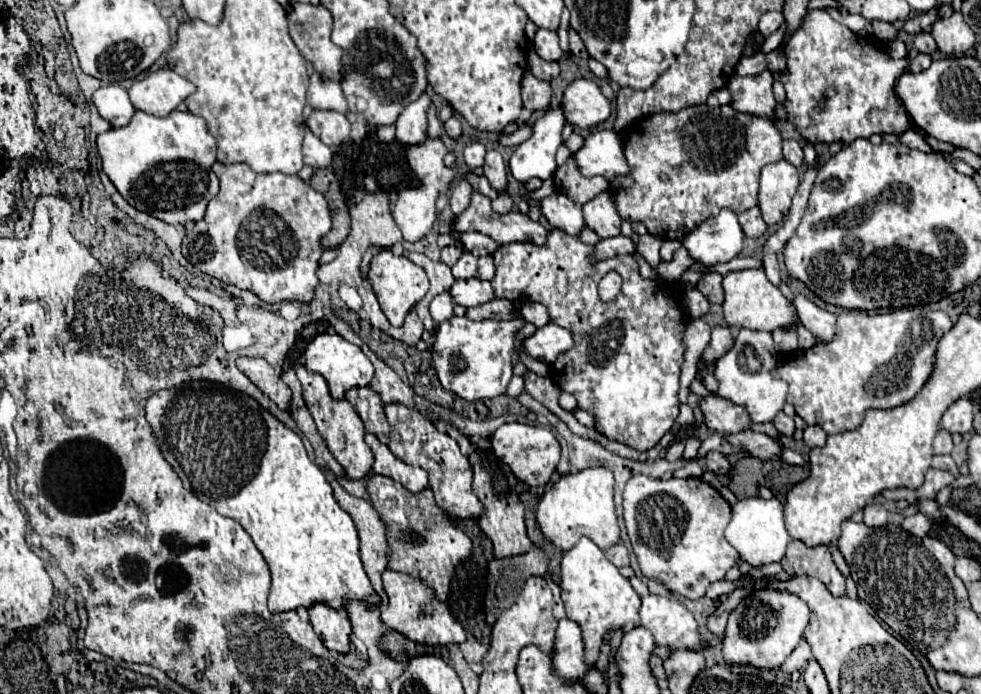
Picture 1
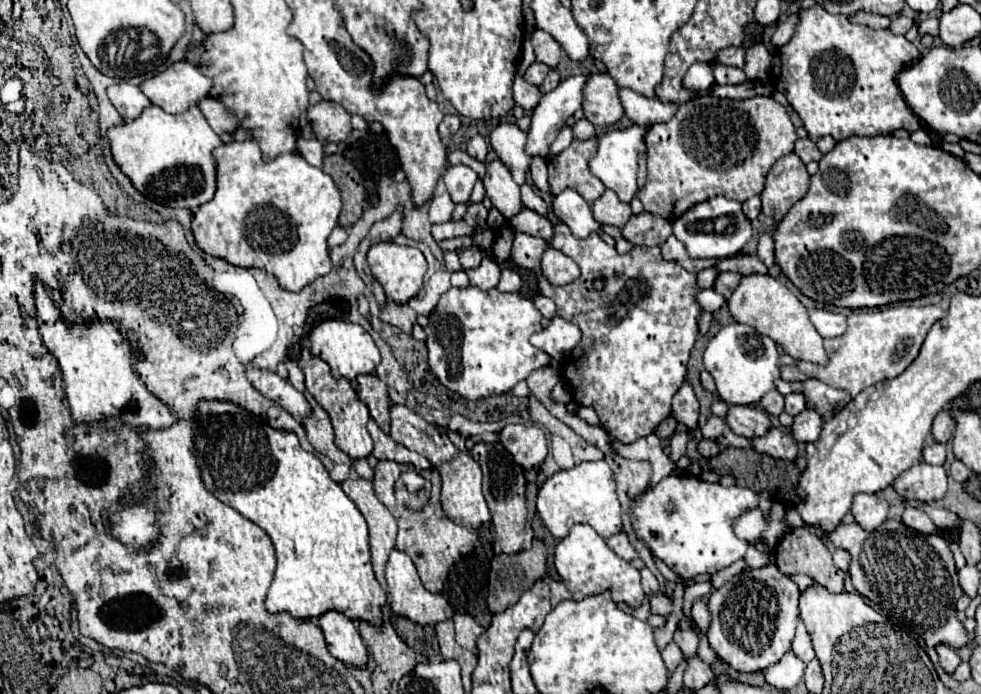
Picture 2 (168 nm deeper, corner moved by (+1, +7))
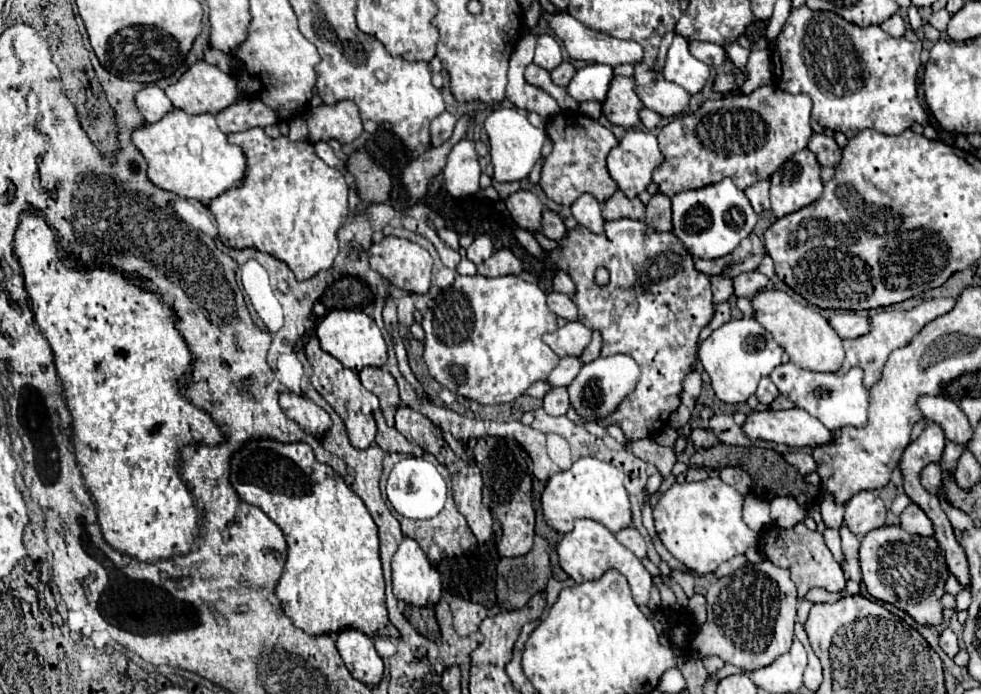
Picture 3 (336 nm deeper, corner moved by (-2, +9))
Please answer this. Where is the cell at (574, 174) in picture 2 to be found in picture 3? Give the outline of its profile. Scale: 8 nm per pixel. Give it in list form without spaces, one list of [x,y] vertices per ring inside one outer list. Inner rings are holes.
[[[559,113],[547,121],[547,135],[553,141],[553,151],[545,157],[539,185],[551,201],[571,205],[581,193],[591,193],[599,203],[605,203],[617,191],[617,183],[609,177],[605,167],[607,153],[617,145],[609,129],[583,113]]]

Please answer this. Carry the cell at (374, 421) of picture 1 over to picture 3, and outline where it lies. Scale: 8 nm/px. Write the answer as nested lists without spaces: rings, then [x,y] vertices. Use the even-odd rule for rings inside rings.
[[[365,367],[359,373],[359,377],[361,377],[363,387],[379,397],[381,411],[383,411],[387,425],[393,425],[393,415],[399,405],[399,391],[397,391],[397,383],[393,375],[381,367]]]

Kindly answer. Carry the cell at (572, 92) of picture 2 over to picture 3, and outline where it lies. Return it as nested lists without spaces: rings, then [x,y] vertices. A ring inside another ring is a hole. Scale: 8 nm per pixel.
[[[591,63],[575,73],[567,85],[567,93],[575,101],[603,101],[613,77],[613,67]]]

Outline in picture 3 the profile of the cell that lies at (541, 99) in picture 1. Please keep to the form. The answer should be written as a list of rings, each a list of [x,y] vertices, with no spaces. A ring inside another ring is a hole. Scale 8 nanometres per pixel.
[[[561,63],[559,67],[555,67],[551,71],[551,81],[559,87],[567,87],[567,83],[571,81],[573,75],[575,75],[575,67],[571,63]]]

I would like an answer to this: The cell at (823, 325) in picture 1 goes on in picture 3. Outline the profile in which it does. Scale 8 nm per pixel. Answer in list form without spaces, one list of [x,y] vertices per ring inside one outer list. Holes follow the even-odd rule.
[[[839,311],[827,321],[841,339],[857,339],[869,329],[869,319],[863,311]]]

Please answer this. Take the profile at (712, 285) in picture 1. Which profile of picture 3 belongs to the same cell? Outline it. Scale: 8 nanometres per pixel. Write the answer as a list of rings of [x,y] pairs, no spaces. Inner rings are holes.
[[[759,271],[741,273],[739,277],[733,277],[733,289],[737,297],[753,297],[759,289],[765,289],[767,285],[769,285],[769,279]]]

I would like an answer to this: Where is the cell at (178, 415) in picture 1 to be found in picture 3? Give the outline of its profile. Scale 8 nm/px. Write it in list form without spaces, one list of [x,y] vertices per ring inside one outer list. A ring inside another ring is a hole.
[[[267,437],[249,439],[231,455],[229,483],[241,501],[259,507],[271,521],[277,523],[277,527],[281,527],[285,535],[287,563],[275,585],[275,597],[295,627],[309,635],[337,633],[353,627],[371,637],[399,637],[399,631],[387,619],[377,525],[361,497],[355,495],[345,485],[343,477],[339,477],[329,465],[317,461],[307,443],[281,443]]]

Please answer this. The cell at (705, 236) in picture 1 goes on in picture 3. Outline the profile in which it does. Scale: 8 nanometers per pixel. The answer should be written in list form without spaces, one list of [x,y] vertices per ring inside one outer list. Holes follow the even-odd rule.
[[[723,179],[721,183],[707,185],[703,189],[681,191],[671,201],[673,201],[673,233],[683,241],[687,251],[699,259],[717,259],[717,257],[731,253],[739,245],[739,241],[743,241],[753,231],[753,227],[757,223],[757,213],[753,211],[749,199],[745,197],[745,193],[741,189],[735,187],[735,183],[731,179]],[[727,215],[731,215],[733,221],[727,221]]]

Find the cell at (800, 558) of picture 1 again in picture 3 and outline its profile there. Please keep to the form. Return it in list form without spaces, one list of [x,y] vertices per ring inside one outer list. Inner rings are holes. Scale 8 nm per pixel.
[[[803,523],[791,527],[791,529],[781,529],[777,525],[769,525],[761,531],[759,535],[759,549],[765,553],[777,567],[785,567],[791,571],[791,579],[797,585],[799,599],[807,593],[811,587],[823,587],[827,591],[843,591],[845,589],[845,575],[841,565],[833,559],[831,551],[827,549],[823,535],[817,531],[807,529]]]

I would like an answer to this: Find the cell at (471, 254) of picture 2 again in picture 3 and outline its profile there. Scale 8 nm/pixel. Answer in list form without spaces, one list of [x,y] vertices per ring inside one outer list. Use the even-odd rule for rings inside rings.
[[[487,235],[483,237],[477,237],[469,247],[467,247],[467,259],[473,261],[475,265],[483,263],[487,257],[491,257],[493,253],[493,245],[491,245],[491,239]]]

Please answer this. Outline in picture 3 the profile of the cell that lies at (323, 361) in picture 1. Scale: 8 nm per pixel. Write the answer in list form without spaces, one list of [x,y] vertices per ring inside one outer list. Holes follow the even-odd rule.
[[[331,311],[317,327],[317,337],[321,341],[321,349],[331,353],[343,367],[353,371],[361,371],[363,367],[383,367],[387,361],[387,345],[381,337],[379,327],[371,317],[361,311]]]

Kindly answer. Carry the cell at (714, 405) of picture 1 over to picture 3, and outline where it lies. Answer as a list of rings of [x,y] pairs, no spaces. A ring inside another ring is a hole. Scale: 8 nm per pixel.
[[[805,409],[751,411],[741,425],[745,437],[783,443],[789,447],[815,447],[831,441],[831,431]]]

